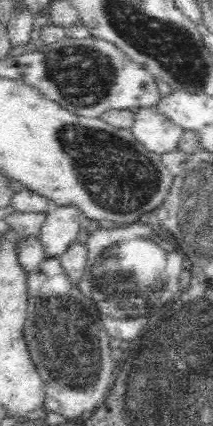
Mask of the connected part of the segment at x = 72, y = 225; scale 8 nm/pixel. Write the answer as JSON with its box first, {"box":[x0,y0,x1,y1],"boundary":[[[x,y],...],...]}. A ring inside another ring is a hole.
{"box":[38,206,83,260],"boundary":[[[74,206],[52,207],[48,211],[46,222],[38,235],[47,259],[58,260],[67,250],[70,250],[71,244],[77,238],[80,229],[79,219],[82,216],[83,214]]]}

